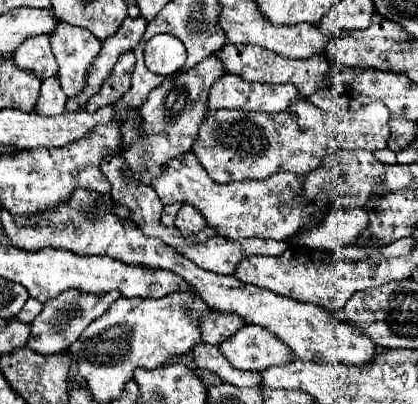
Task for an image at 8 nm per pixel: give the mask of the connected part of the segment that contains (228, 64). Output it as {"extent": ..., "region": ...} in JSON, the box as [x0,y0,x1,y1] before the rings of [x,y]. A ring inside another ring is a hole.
{"extent":[214,44,332,98],"region":[[[224,44],[220,50],[214,52],[214,56],[218,60],[222,60],[226,74],[236,74],[236,76],[242,76],[244,80],[250,80],[250,82],[292,84],[292,86],[296,86],[296,90],[302,98],[308,98],[310,94],[330,86],[330,82],[332,82],[330,80],[332,62],[324,54],[314,54],[308,60],[294,60],[294,58],[280,56],[276,52],[268,52],[266,48],[260,48],[256,44]]]}

